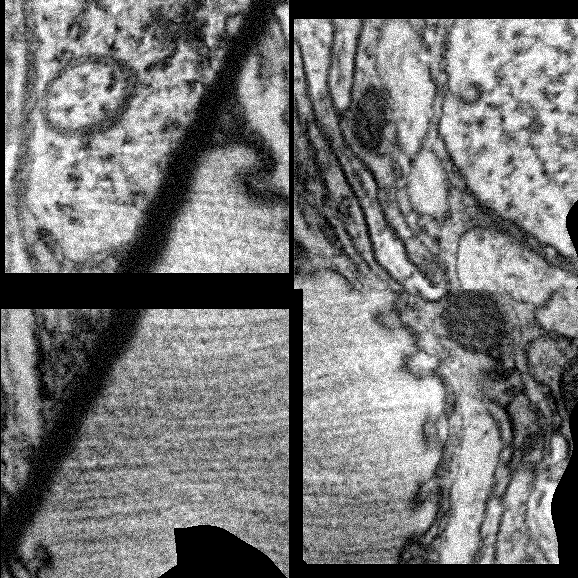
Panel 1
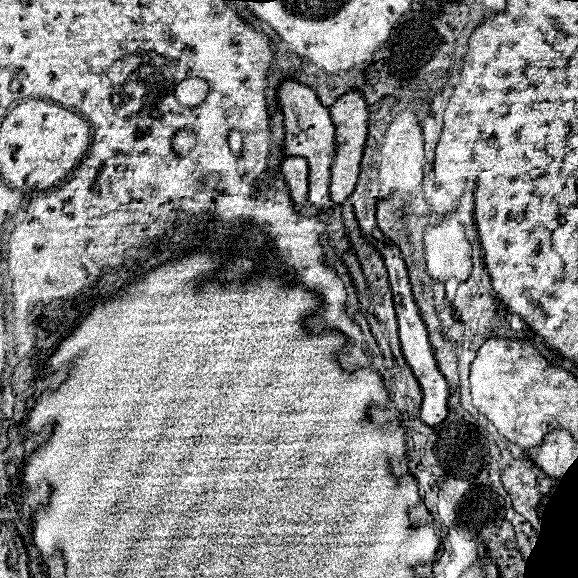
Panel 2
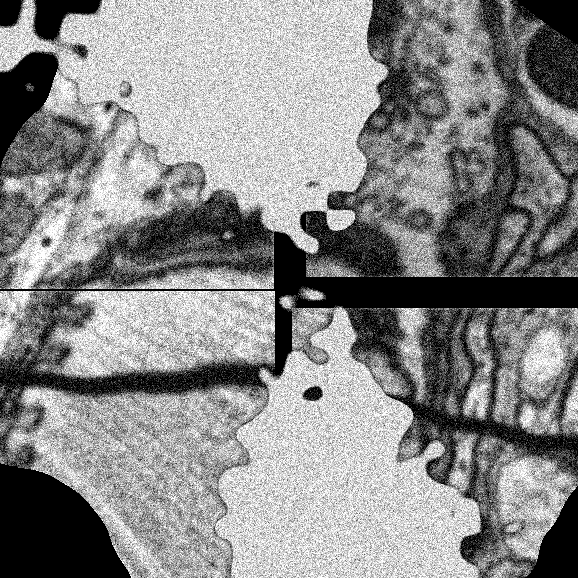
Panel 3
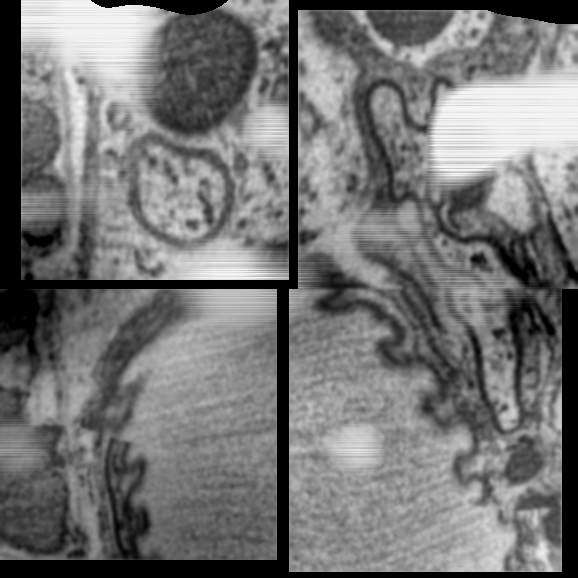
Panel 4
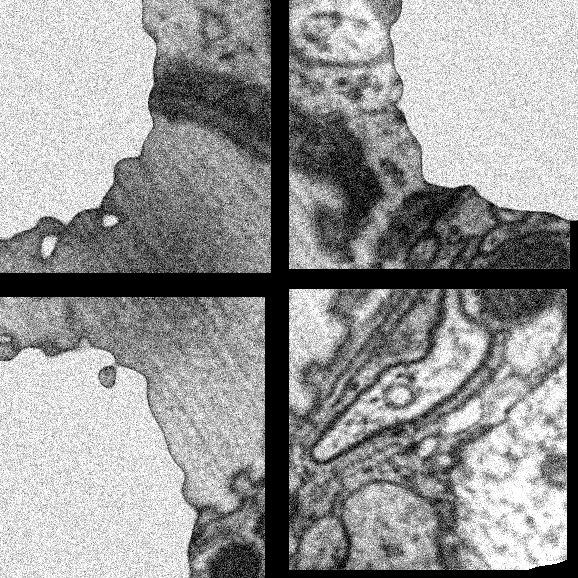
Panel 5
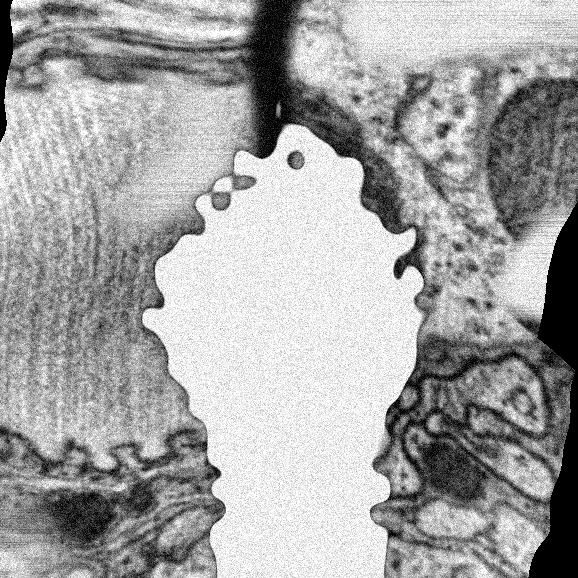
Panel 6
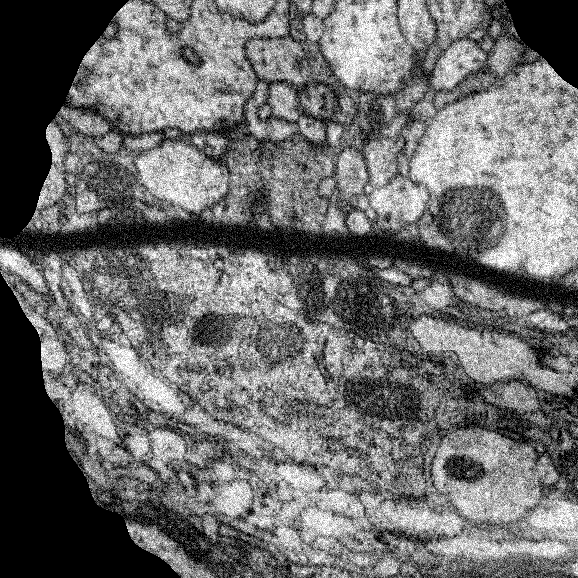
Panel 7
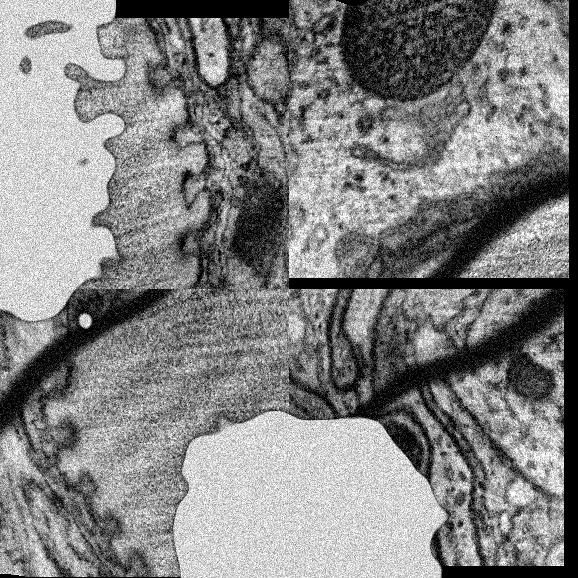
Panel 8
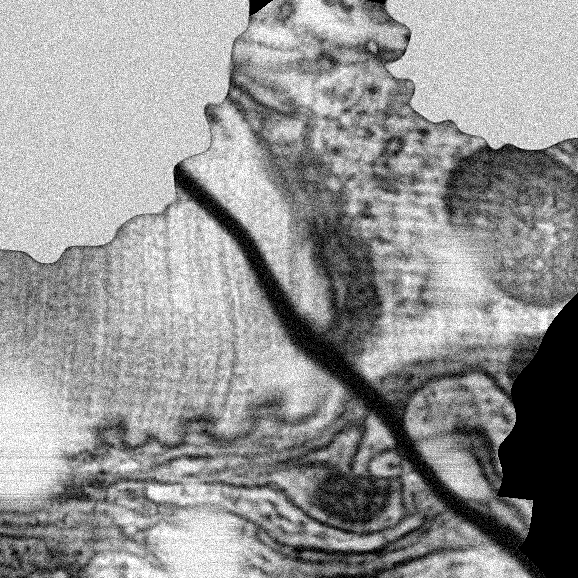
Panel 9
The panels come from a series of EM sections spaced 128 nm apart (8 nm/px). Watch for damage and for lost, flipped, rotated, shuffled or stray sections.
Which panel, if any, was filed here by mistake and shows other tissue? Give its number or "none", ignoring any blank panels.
7

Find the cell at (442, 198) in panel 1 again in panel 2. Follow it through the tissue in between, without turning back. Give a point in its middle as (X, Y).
(448, 253)

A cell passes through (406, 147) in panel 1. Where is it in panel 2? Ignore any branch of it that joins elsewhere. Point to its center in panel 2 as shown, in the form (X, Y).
(401, 173)

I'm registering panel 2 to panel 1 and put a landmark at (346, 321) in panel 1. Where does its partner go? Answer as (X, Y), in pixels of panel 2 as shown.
(356, 446)

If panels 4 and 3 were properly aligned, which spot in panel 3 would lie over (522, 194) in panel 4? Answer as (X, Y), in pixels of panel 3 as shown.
(571, 333)

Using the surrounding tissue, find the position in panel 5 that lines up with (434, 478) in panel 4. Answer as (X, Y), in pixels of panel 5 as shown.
(238, 438)

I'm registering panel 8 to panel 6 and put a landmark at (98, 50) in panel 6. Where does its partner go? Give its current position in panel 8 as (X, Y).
(84, 504)

